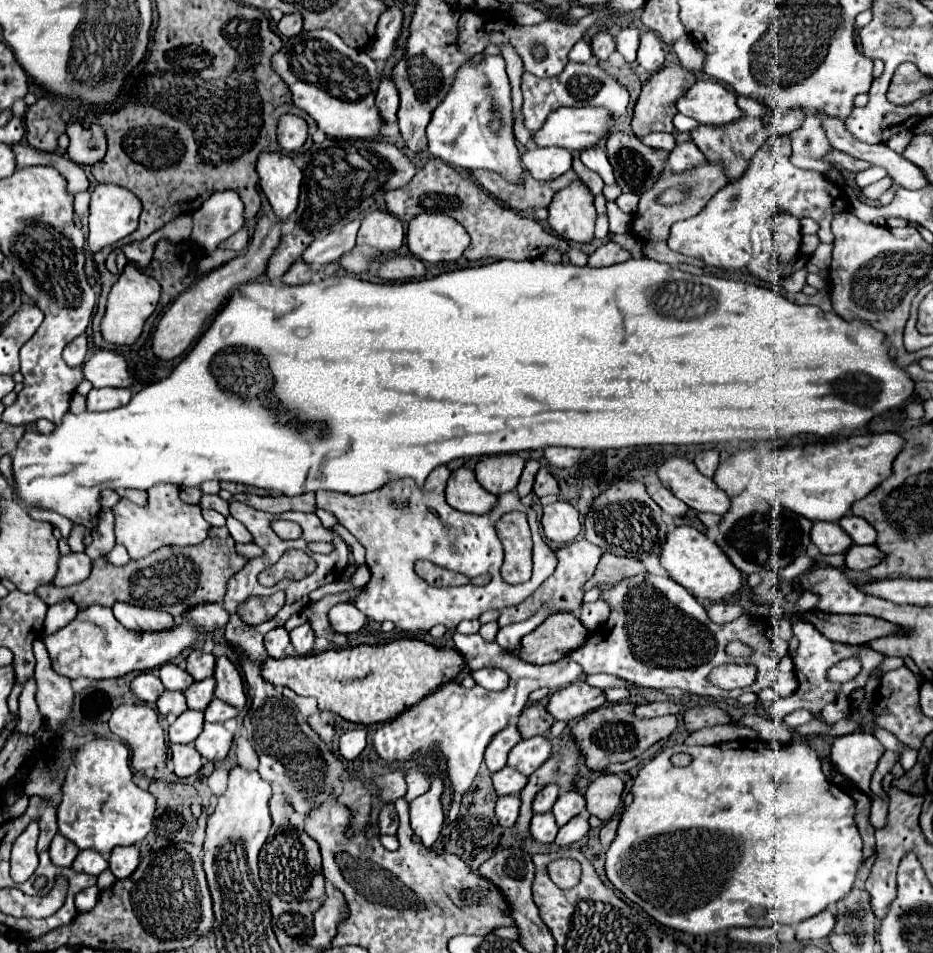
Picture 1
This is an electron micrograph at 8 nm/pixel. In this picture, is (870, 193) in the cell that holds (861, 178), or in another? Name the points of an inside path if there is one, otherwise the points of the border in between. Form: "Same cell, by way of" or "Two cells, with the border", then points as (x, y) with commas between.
Two cells, with the border (862, 189), (867, 188), (868, 186), (874, 184), (879, 180), (882, 180), (885, 176), (888, 175)

